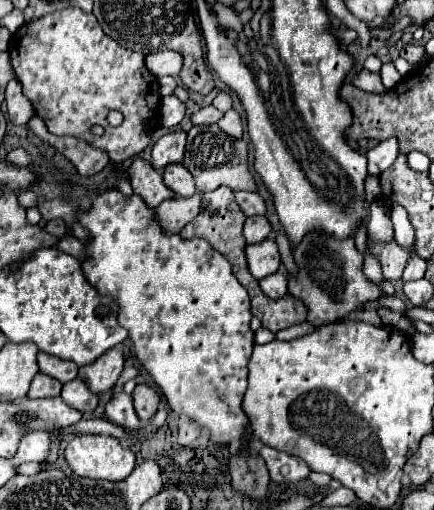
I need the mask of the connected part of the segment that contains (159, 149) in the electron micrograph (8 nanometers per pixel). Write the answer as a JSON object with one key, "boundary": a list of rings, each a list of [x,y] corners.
{"boundary":[[[172,131],[160,137],[152,147],[152,167],[162,171],[170,163],[180,163],[186,147],[186,131]]]}

